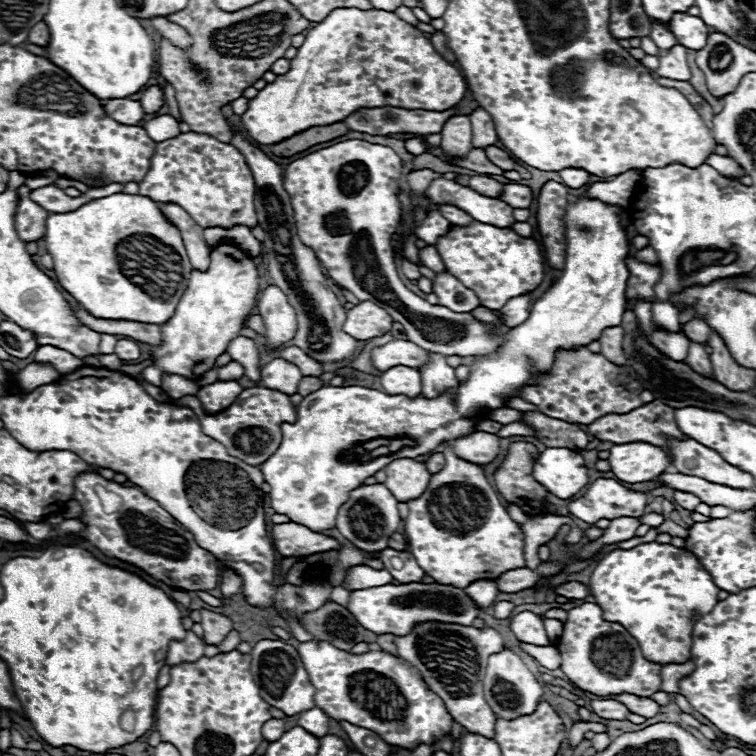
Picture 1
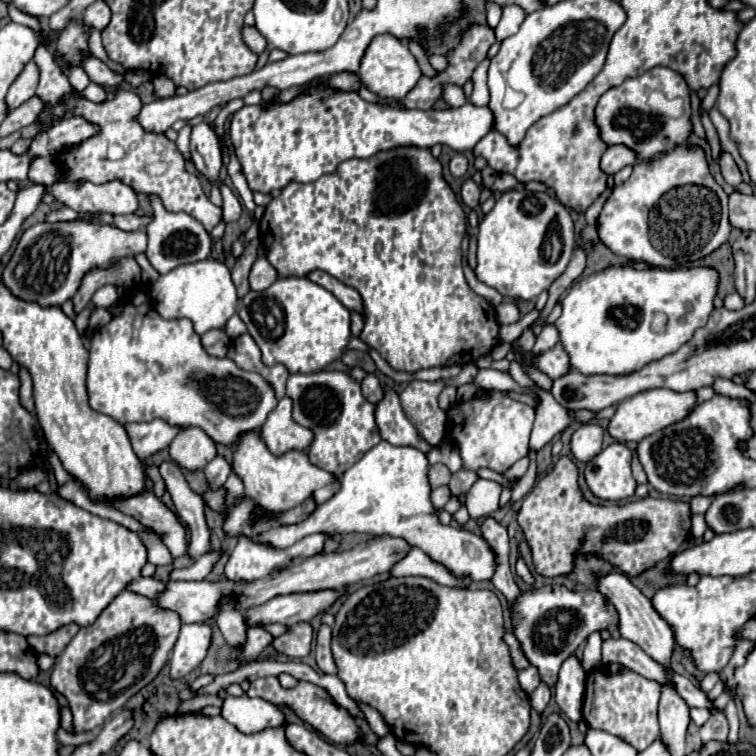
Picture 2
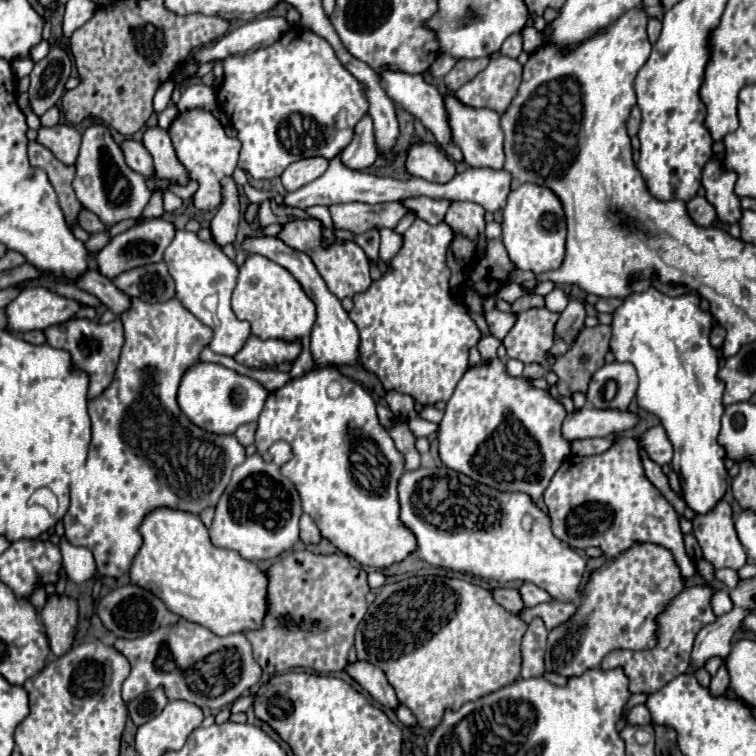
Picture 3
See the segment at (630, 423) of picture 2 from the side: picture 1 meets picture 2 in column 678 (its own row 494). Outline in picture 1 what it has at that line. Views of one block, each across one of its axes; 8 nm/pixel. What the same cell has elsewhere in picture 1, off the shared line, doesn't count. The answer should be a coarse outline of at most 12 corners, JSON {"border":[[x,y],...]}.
{"border":[[398,458],[384,486],[398,502],[416,500],[430,482],[424,462]]}

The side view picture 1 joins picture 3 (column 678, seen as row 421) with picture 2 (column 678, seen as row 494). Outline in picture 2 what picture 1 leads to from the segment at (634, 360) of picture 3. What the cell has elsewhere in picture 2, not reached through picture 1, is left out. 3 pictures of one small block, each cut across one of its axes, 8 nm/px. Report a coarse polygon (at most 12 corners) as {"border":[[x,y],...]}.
{"border":[[612,266],[562,298],[580,374],[632,374],[712,312],[712,268]]}

